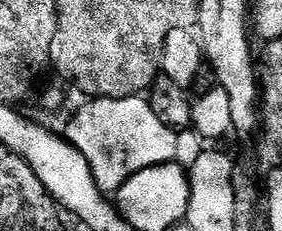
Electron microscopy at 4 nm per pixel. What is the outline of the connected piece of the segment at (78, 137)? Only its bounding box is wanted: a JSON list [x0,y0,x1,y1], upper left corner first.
[67,96,177,194]

